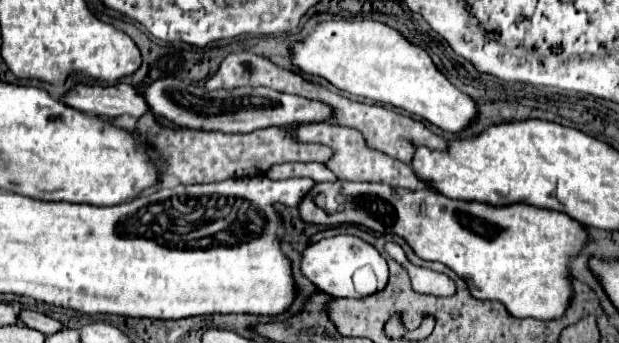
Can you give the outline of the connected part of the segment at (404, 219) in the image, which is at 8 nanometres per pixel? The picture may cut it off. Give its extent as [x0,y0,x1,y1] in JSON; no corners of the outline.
[298,182,588,320]

